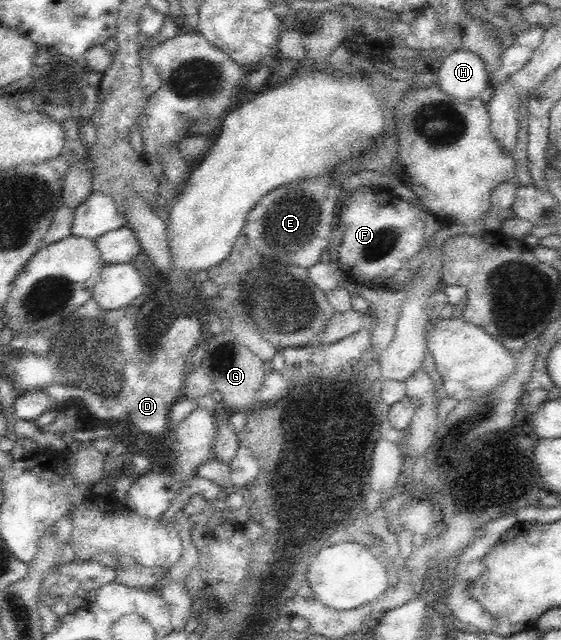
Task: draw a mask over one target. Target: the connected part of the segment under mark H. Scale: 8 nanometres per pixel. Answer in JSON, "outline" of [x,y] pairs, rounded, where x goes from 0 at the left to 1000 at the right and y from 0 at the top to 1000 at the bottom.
{"outline":[[[811,78],[790,92],[781,120],[786,142],[816,155],[854,152],[875,131],[865,97],[836,78]]]}

